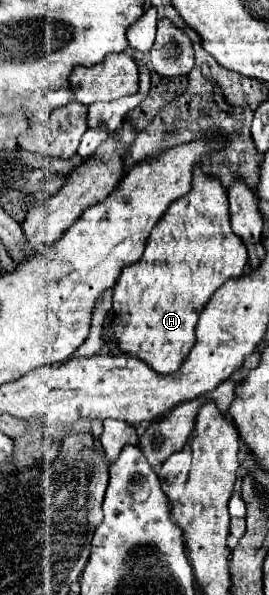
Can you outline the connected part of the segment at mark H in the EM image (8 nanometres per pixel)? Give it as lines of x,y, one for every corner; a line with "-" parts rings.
197,168
191,192
175,200
155,224
141,260
123,268
119,282
113,288
113,308
103,322
103,340
119,340
117,344
121,352
137,356
157,374
177,372
195,344
195,326
205,304
229,278
241,276
245,264
247,250
241,238
231,230
225,188
221,188
217,178
209,178

